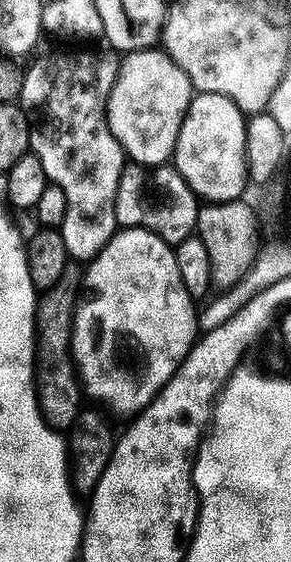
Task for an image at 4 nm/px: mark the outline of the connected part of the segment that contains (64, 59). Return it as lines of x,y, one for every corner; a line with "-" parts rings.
114,51
107,52
51,52
48,56
43,56
40,60
32,59
31,65
25,68
23,72
23,85
19,91
18,103
22,104
28,120
31,121
31,146
29,151
37,158
41,158
41,166
45,166
45,174
48,181
56,184
61,190
61,194
65,194
65,202
67,209
65,210
65,222
62,226
62,234
65,238
65,250
68,257
75,262
89,262
107,245
109,238
115,235
117,225
115,223
115,199
117,198
117,186
119,179
125,167
125,153
123,147
117,142
117,138
113,138
113,134
109,130
109,122
107,121
107,99
115,85
115,76
119,73
120,57

